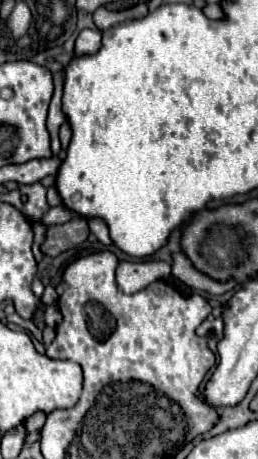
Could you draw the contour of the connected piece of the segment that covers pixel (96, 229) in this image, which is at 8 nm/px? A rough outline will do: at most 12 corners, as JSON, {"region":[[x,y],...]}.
{"region":[[99,218],[88,220],[91,233],[104,245],[112,243],[106,224]]}

